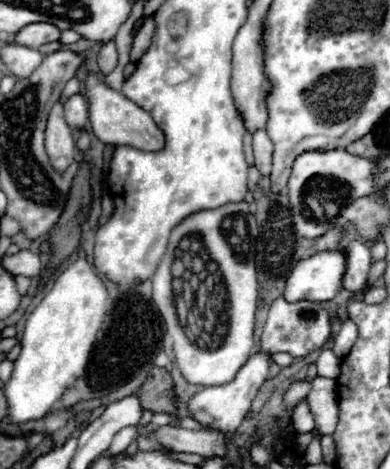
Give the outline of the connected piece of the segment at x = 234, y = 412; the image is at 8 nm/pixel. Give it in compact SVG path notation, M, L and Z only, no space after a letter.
M264 350L256 352L256 354L250 356L248 362L240 368L240 372L236 374L234 380L230 380L230 382L226 382L226 384L220 384L220 386L204 388L200 394L196 394L196 396L190 400L190 404L188 404L190 412L194 414L194 418L196 418L200 424L218 428L218 430L222 430L222 432L230 432L233 436L238 426L242 424L242 420L246 418L246 414L250 412L250 404L252 404L254 396L258 394L260 386L262 386L264 380L268 378L270 364L272 364L272 354L270 354L270 352L264 352Z

